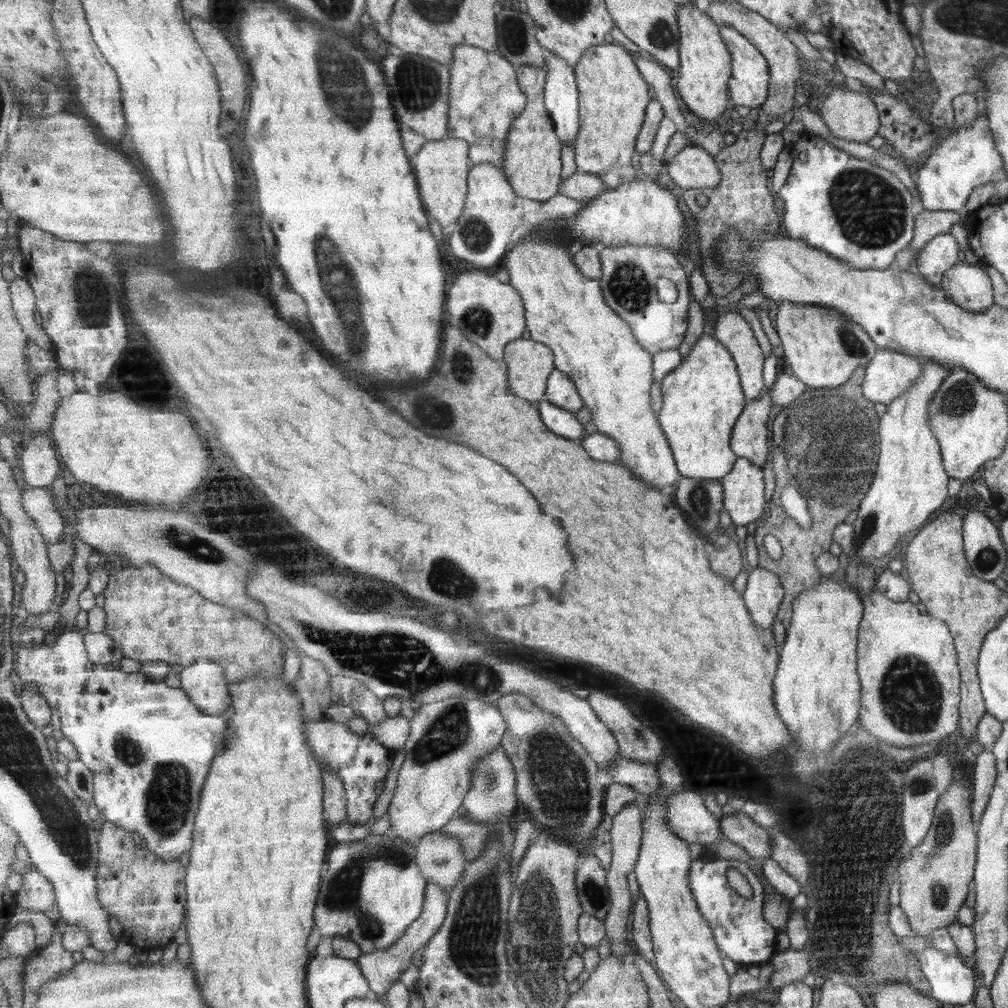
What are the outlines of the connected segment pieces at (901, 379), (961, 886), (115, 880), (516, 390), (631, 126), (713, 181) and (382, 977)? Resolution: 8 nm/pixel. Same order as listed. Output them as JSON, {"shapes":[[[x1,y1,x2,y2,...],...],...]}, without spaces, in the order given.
{"shapes":[[[876,348,863,372,862,396,871,402,887,405,907,391,921,375,921,366,915,357]],[[953,779,945,792,938,793,931,826,925,837,897,868,898,906,914,936,927,936,936,928,951,924,964,905,975,863,976,833,973,831,970,801,966,788]],[[105,822,99,830,99,871,97,871,98,897,105,912,115,917,125,930,127,936,131,936,131,942,141,948,163,948,175,940,175,934,181,930,179,922,183,924,183,910,187,902,187,890,185,890,185,866,179,861,167,863,161,861,155,853,145,848,142,850,133,842,133,834,114,822]],[[523,336,507,345,503,361,509,366,513,394,533,403,545,400,549,377,556,370,552,348]],[[605,42,589,48,581,57,579,64,574,66,580,92,581,119,581,128,574,142,577,170,597,175,611,189,641,176,637,175,633,168,633,156,653,95,651,86,636,65,634,57,624,46]],[[695,144,682,149,667,165,674,184,685,191,712,190,720,182,714,158]],[[428,883,426,888,426,902,423,914,408,928,408,932,400,938,391,948,362,955,356,959,360,963,361,971,365,979,369,980,370,987,375,994,385,996,386,992,397,982,401,982,401,976,409,970,413,964,411,958,415,952,424,950,428,942,443,926,448,914,448,894,437,883]]]}

